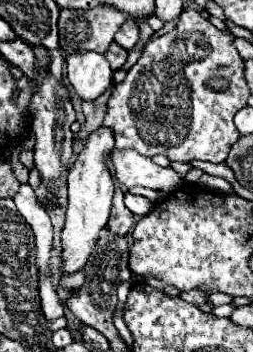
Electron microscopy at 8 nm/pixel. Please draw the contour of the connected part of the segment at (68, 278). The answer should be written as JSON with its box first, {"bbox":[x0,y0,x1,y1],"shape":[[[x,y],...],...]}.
{"bbox":[59,270,86,288],"shape":[[[81,270],[74,274],[61,276],[59,284],[65,288],[79,288],[82,284],[84,284],[86,277],[86,272]]]}

